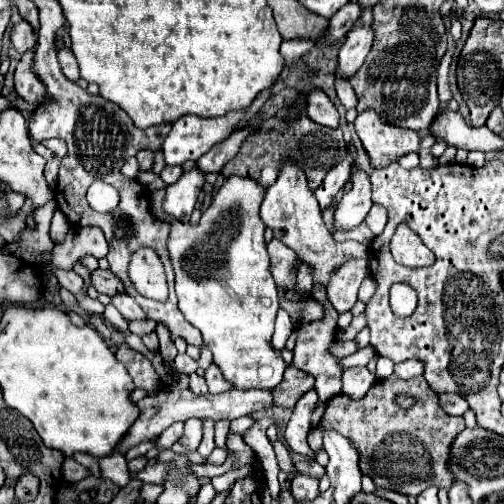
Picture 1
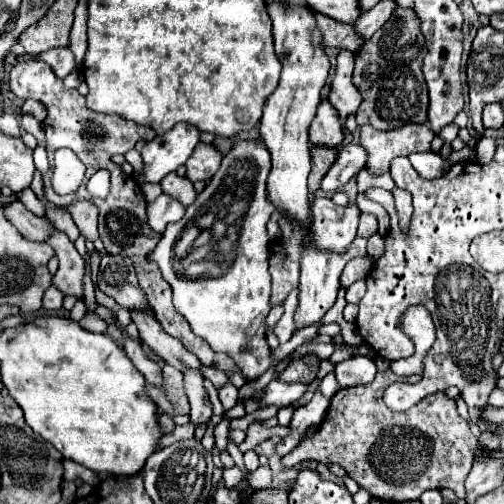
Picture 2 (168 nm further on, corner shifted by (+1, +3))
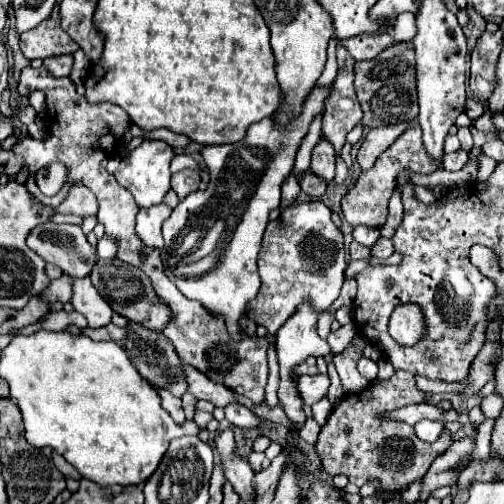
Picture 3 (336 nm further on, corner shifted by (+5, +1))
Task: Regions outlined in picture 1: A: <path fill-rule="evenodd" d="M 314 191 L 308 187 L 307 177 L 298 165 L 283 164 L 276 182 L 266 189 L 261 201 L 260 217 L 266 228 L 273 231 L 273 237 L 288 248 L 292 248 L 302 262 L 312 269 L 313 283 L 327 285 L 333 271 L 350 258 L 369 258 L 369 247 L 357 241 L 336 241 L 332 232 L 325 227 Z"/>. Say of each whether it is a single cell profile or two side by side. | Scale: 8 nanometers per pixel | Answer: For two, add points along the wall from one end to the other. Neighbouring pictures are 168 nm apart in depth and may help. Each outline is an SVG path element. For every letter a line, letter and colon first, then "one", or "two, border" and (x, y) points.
A: one

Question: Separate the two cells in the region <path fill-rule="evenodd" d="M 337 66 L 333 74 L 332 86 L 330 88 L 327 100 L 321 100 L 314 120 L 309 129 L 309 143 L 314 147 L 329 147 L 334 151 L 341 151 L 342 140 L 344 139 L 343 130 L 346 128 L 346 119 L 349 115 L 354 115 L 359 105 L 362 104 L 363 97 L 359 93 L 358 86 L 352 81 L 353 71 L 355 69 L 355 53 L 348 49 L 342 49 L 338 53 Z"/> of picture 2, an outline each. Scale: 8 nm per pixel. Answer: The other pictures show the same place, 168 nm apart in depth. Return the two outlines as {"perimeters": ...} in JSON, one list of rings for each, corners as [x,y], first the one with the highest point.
{"perimeters":[[[[342,49],[337,56],[337,66],[327,100],[338,112],[341,129],[344,130],[347,129],[345,125],[347,117],[356,113],[363,97],[359,93],[358,86],[355,86],[352,81],[355,53]]],[[[321,100],[309,129],[309,143],[314,147],[329,147],[341,151],[344,139],[338,112],[328,100]]]]}

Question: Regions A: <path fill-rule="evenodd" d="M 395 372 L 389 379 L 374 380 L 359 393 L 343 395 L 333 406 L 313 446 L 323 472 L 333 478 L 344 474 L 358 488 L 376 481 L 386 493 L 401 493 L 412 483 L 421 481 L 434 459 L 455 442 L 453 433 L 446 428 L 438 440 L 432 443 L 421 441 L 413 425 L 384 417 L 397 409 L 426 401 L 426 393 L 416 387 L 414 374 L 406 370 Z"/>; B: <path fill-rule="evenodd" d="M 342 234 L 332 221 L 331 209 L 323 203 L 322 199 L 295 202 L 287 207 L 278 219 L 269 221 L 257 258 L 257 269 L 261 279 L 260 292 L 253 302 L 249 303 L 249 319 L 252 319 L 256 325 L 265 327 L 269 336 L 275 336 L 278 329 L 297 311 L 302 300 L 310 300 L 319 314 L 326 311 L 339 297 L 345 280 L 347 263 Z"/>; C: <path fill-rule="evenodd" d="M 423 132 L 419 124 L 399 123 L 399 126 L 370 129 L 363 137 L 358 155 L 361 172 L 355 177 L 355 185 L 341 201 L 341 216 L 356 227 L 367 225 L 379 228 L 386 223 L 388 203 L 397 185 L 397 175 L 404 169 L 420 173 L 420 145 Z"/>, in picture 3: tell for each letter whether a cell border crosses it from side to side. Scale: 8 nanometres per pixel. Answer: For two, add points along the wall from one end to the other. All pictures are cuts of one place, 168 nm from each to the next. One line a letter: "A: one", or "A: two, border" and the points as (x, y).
A: one
B: one
C: two, border (409, 124), (375, 159), (373, 164), (361, 172)

